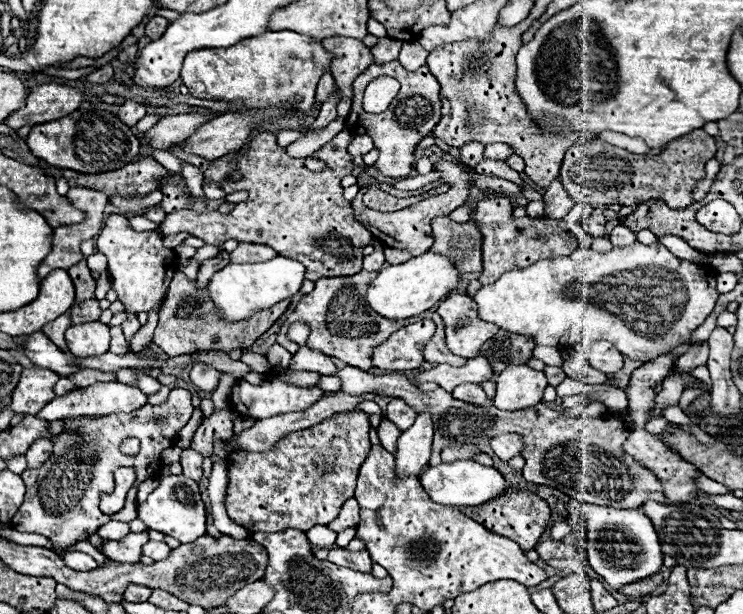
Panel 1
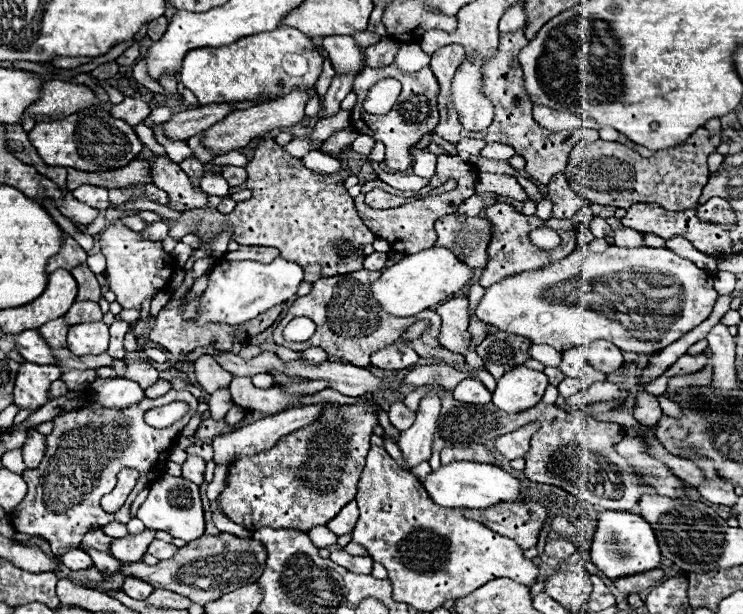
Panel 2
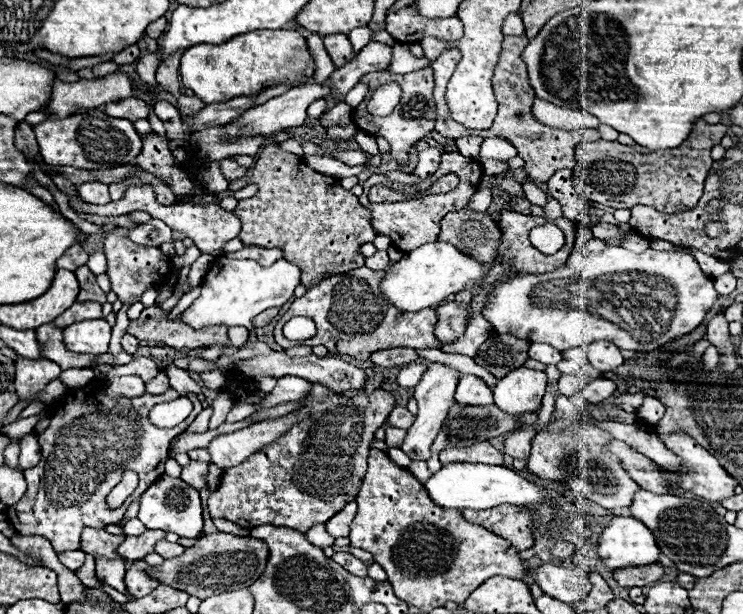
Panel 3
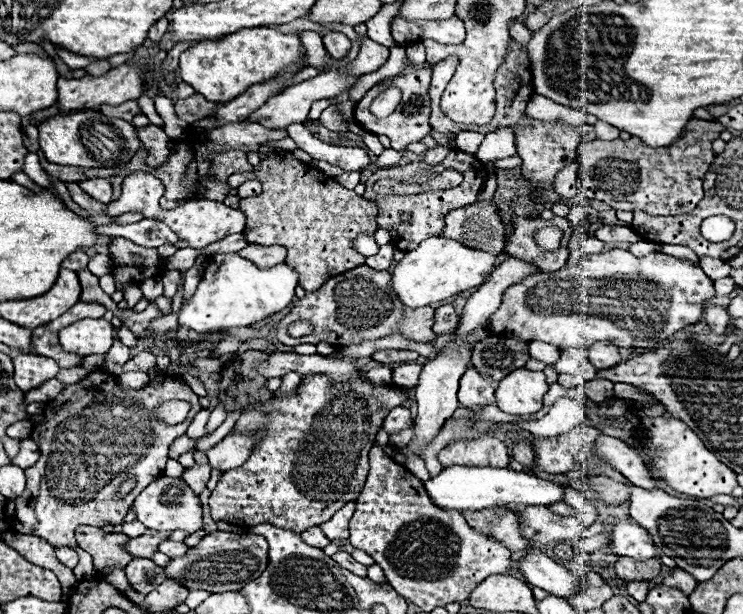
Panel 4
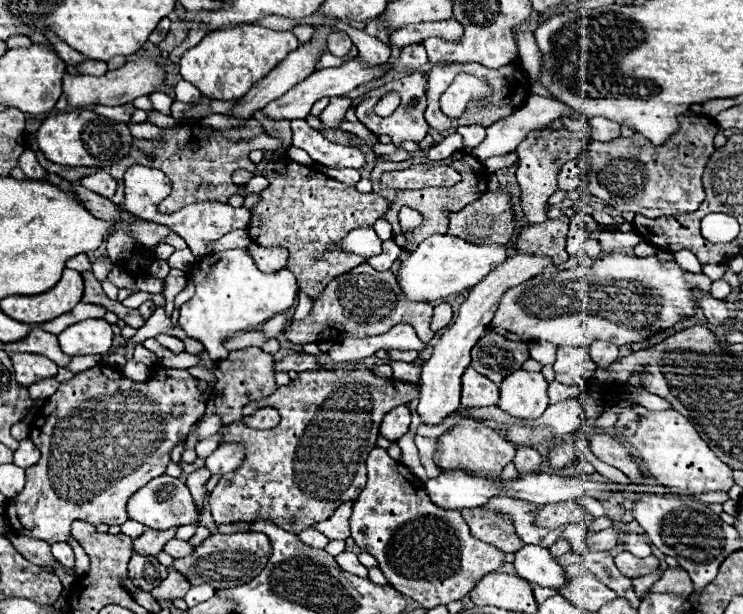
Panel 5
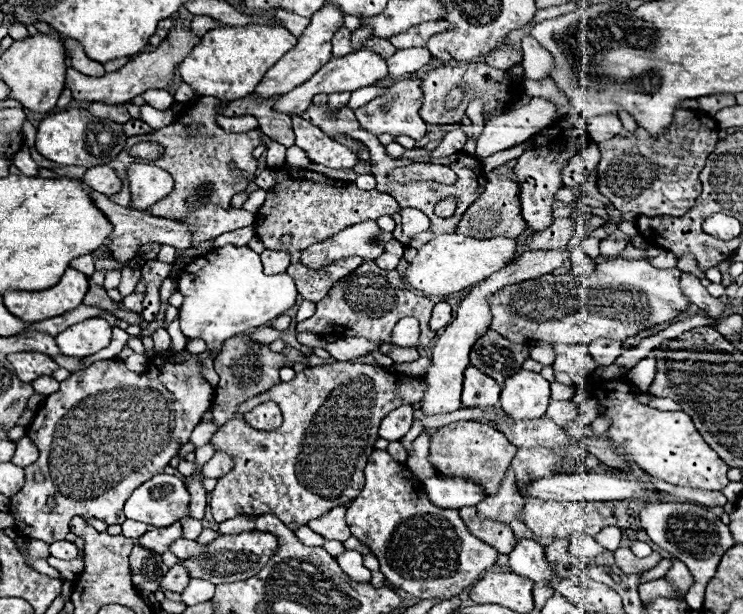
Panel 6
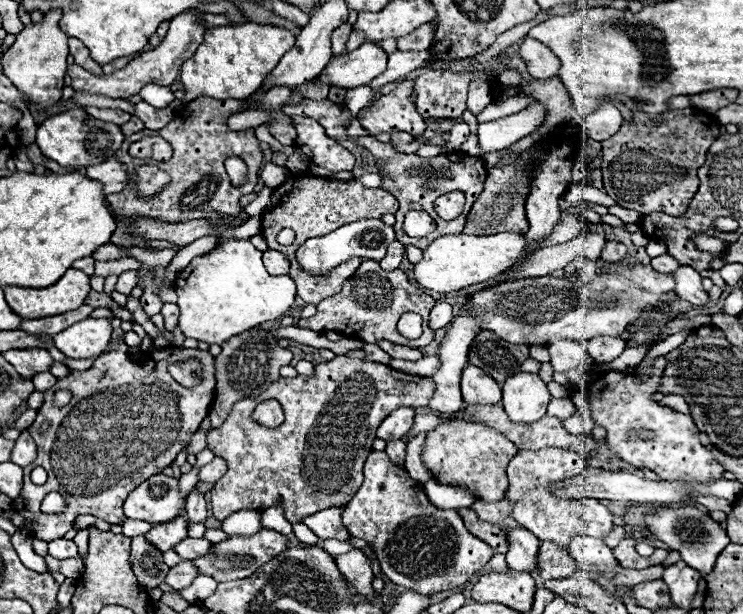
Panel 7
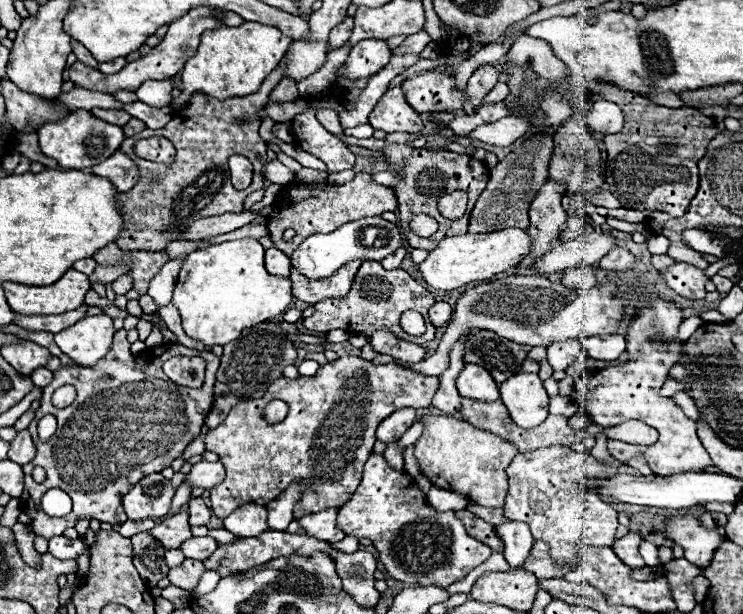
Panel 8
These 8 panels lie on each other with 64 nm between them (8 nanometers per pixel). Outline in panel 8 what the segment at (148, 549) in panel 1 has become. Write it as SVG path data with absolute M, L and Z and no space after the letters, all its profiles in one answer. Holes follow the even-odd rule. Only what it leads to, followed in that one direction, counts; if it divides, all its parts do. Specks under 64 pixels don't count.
M210 536L204 538L190 538L186 542L182 542L180 550L186 558L194 558L194 560L206 560L206 556L210 556L210 552L214 552L214 548L218 548L218 542Z

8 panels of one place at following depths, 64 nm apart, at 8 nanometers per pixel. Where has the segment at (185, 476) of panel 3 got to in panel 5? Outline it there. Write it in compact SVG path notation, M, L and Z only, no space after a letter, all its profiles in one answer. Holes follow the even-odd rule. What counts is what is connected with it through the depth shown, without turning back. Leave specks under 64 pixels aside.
M198 468L198 470L194 470L192 474L186 476L186 486L190 488L196 506L202 506L202 500L204 500L204 494L206 494L206 482L208 482L210 476L212 474L210 474L208 468Z

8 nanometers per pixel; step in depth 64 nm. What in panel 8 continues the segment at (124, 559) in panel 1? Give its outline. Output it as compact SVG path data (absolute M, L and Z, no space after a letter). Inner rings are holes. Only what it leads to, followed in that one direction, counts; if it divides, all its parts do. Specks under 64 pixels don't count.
M182 510L174 516L168 516L166 520L162 520L160 524L156 524L150 534L166 548L178 548L178 544L182 544L182 540L188 540L192 536L190 532L190 524L188 524L188 512Z

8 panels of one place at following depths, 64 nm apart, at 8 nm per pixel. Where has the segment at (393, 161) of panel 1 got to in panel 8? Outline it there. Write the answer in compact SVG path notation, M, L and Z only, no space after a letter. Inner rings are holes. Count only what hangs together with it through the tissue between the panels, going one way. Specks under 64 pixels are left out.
M400 86L388 90L382 96L382 100L378 100L378 104L368 116L368 124L374 130L408 132L408 134L416 134L424 126L420 114L406 102L406 96Z

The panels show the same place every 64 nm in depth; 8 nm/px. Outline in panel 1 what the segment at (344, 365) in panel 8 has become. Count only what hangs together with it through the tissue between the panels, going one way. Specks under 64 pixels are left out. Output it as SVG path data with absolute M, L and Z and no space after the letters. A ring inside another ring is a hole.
M342 412L312 428L286 434L264 454L232 452L226 458L228 516L248 532L286 528L308 532L316 524L330 524L342 504L354 496L358 468L370 450L368 430L364 412Z

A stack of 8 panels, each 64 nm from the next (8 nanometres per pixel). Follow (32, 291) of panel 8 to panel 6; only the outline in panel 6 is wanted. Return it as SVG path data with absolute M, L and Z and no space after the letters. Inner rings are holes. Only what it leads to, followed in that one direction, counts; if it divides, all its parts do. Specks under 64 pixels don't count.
M66 268L60 282L42 292L6 292L4 306L10 314L24 322L40 322L60 316L82 304L88 292L88 280L82 272Z

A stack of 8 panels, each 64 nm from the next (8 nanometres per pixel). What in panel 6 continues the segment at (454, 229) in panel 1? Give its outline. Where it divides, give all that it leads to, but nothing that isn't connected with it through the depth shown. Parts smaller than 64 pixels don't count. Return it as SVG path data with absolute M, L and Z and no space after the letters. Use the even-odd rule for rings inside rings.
M496 172L488 174L488 184L486 190L478 196L478 200L462 214L456 232L464 236L472 236L478 240L488 240L496 236L508 236L508 238L518 238L526 230L526 222L520 216L520 200L518 200L520 188L518 182L500 178Z

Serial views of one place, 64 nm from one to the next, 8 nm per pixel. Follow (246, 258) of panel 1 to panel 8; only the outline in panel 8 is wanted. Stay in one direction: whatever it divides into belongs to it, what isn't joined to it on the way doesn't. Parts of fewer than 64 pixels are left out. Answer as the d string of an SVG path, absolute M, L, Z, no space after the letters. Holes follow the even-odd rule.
M276 248L266 250L264 262L266 262L266 270L274 276L288 276L290 274L290 258Z

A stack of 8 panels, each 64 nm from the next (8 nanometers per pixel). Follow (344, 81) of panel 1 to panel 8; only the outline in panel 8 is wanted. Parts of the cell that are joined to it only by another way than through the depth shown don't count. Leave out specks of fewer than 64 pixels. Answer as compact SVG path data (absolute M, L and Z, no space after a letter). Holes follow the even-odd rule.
M348 16L342 24L332 28L332 32L330 32L330 48L332 50L338 50L348 42L348 38L352 34L352 26L354 26L354 20Z

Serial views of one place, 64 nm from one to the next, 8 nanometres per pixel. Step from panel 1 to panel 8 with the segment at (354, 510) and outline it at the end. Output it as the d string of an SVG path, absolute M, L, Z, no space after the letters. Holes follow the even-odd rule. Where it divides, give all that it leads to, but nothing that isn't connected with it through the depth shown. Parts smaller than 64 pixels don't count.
M328 508L328 510L320 510L316 514L302 516L298 522L310 536L314 536L318 540L340 542L346 534L336 526L336 516L338 516L338 508Z

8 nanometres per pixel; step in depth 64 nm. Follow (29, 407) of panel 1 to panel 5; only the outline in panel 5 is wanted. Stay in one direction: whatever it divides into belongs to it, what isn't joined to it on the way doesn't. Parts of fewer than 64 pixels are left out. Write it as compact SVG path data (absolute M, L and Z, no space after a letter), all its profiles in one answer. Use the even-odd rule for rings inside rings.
M10 354L10 358L16 370L16 382L26 388L40 380L56 376L58 372L58 366L50 358L40 354Z

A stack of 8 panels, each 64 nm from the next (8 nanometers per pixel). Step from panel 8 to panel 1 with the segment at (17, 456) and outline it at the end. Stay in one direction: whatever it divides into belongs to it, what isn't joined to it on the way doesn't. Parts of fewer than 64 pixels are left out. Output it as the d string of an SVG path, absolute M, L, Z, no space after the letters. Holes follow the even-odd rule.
M40 438L36 440L30 450L26 452L26 460L28 460L28 468L40 468L52 454L52 442L48 438Z

